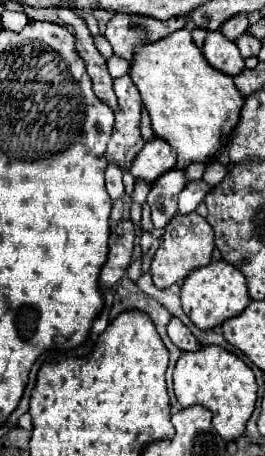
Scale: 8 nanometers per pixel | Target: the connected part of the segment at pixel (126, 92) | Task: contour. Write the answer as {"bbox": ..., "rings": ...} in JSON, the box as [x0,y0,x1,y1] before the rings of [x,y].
{"bbox":[107,74,143,168],"rings":[[[129,74],[117,78],[113,84],[119,100],[119,110],[115,112],[115,132],[107,146],[107,158],[121,168],[129,168],[135,152],[139,152],[139,146],[143,146],[143,138],[139,134],[143,104],[139,90],[135,88]]]}

